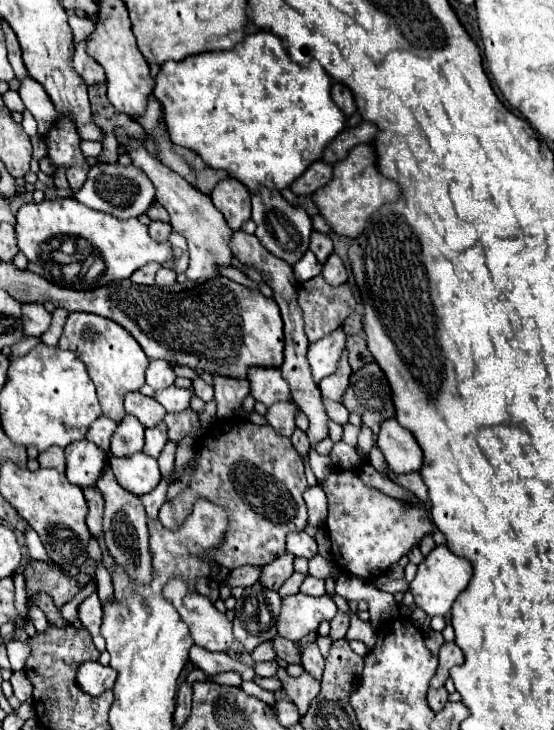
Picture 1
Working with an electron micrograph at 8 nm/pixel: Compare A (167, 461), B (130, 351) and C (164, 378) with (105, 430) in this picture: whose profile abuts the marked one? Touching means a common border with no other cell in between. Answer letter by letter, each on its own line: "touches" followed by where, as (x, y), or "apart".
A: apart
B: touches (110, 417)
C: apart

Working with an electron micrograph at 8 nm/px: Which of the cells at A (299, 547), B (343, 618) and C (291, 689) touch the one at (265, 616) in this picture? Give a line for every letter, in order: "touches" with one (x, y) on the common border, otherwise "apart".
A: apart
B: apart
C: apart

